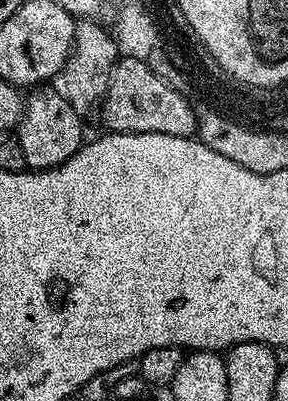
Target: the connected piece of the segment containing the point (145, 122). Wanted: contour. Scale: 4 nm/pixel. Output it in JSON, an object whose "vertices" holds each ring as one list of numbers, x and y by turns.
{"vertices":[[124,56,116,63,98,115,108,125,105,127,117,134,165,134,191,138,196,134,196,112,193,103,188,103,184,97,166,79,158,77,147,61]]}

